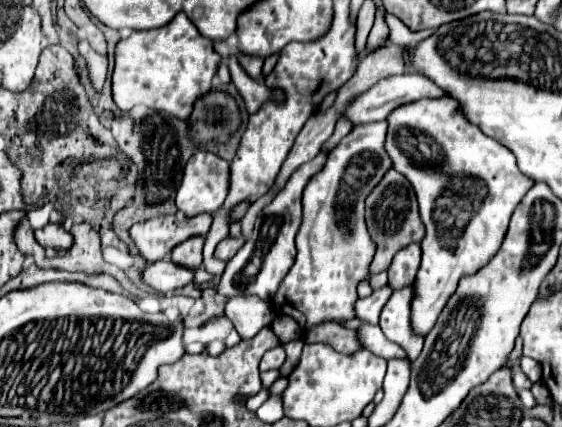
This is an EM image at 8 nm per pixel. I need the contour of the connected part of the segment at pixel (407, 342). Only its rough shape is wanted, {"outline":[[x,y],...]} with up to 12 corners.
{"outline":[[412,288],[396,290],[380,314],[388,340],[410,360],[422,352],[424,338],[412,334]]}

